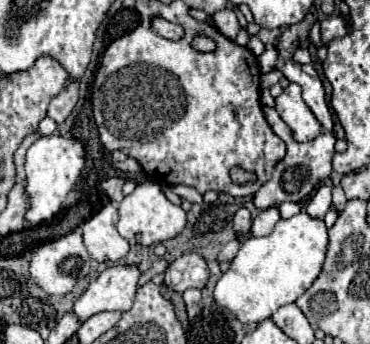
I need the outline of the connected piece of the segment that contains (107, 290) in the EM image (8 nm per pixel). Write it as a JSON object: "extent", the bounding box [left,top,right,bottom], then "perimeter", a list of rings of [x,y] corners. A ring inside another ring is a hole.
{"extent":[72,267,140,323],"perimeter":[[[108,267],[90,283],[86,293],[74,303],[72,313],[84,323],[96,313],[128,311],[132,307],[140,271],[136,267]]]}

